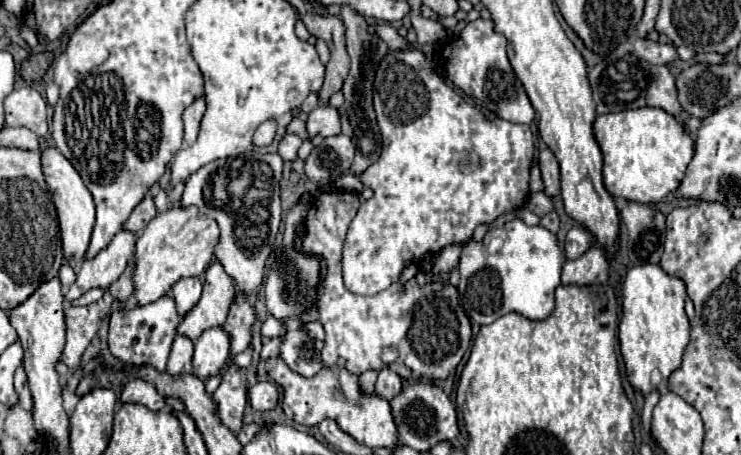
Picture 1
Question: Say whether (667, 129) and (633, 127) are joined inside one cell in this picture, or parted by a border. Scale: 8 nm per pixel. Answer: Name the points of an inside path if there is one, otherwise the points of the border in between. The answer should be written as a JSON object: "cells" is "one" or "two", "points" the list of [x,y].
{"cells":"one","points":[[650,132]]}

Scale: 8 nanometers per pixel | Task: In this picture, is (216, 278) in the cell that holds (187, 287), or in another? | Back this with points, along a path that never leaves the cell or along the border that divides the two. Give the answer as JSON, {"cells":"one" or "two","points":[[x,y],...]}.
{"cells":"two","points":[[182,319],[187,317],[187,314],[190,314],[191,310],[194,310],[195,306],[199,303],[203,293],[203,280]]}

